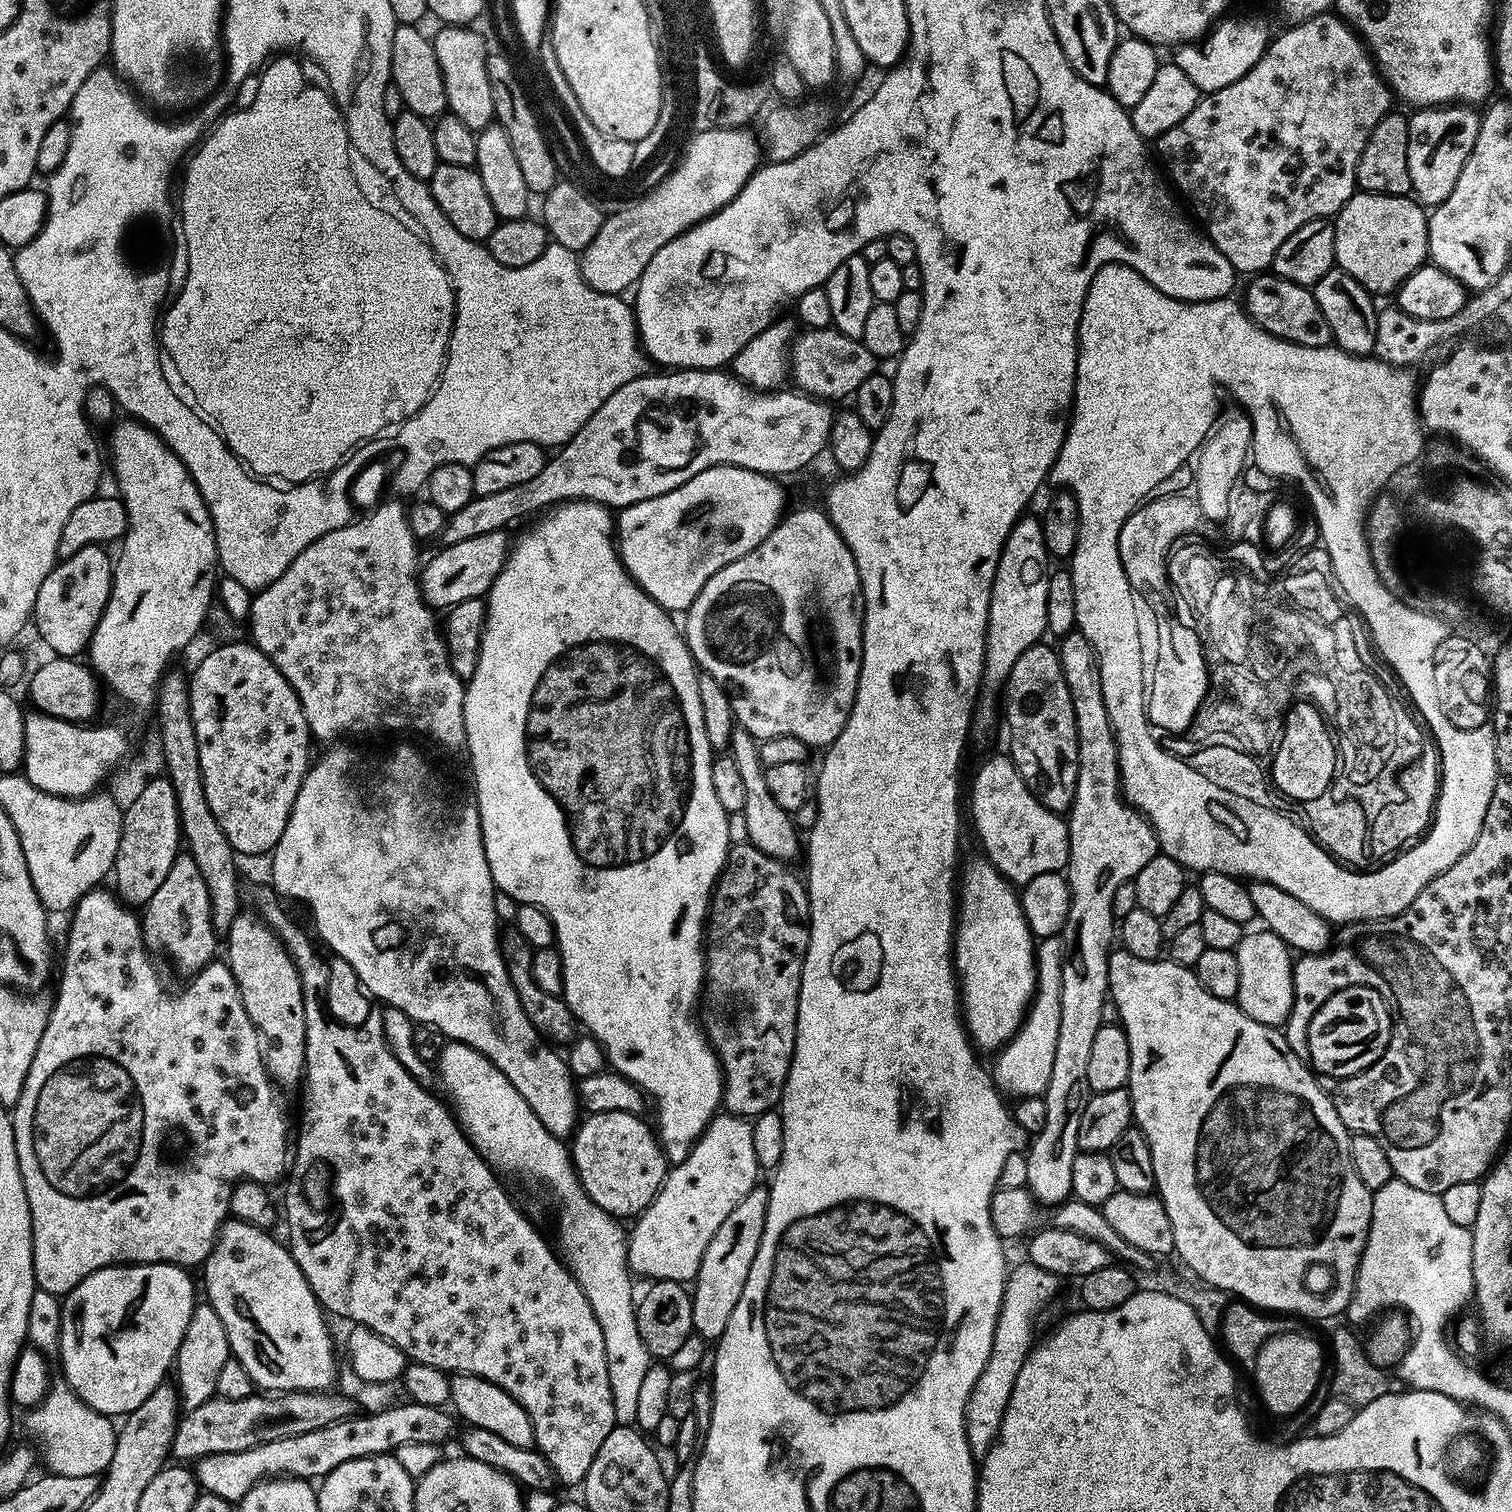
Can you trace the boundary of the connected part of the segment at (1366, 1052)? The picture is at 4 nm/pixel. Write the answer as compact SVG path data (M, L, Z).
M1344 987L1336 991L1311 1019L1307 1030L1307 1059L1321 1077L1337 1080L1357 1076L1382 1056L1391 1037L1391 1009L1384 997L1370 987Z

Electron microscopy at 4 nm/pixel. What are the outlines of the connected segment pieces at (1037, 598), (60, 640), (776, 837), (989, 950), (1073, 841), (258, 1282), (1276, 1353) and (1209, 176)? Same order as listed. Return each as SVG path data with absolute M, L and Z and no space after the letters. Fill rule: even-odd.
M1032 514L1021 516L1010 530L994 574L990 594L990 614L986 630L986 654L984 655L983 687L998 689L1008 679L1019 656L1045 639L1046 590L1050 575L1050 557L1042 538L1042 523Z
M88 544L78 554L63 557L55 568L46 574L46 582L38 590L34 628L53 648L60 658L76 658L87 649L94 630L106 610L106 602L112 593L113 557L104 553L103 547Z
M736 730L732 733L730 754L738 762L738 771L742 773L742 782L746 786L746 802L742 813L742 822L748 831L747 843L752 844L758 850L762 850L775 860L792 862L796 855L801 855L802 840L796 837L797 825L793 817L770 794L770 786L766 786L764 774L765 765L760 758L760 744L756 737L743 730Z
M987 862L972 864L965 872L963 869L962 887L958 892L958 919L954 929L954 971L962 997L962 1019L977 1049L1003 1048L1024 1023L1036 990L1036 950L1037 945L1024 917L1017 889Z
M1073 630L1059 641L1058 653L1060 657L1060 664L1062 674L1065 675L1066 686L1069 687L1070 700L1073 702L1074 718L1077 722L1077 784L1076 792L1073 795L1073 800L1070 809L1070 815L1067 817L1068 822L1068 867L1066 869L1066 879L1068 888L1072 892L1072 901L1070 902L1070 914L1068 921L1062 933L1064 941L1064 961L1062 962L1062 998L1060 999L1060 1017L1058 1018L1058 1046L1054 1046L1054 1070L1050 1070L1050 1082L1048 1089L1042 1095L1043 1102L1046 1106L1046 1126L1041 1133L1034 1136L1031 1141L1030 1149L1032 1153L1027 1153L1026 1159L1028 1161L1028 1182L1027 1187L1030 1189L1032 1195L1041 1205L1052 1204L1052 1206L1059 1206L1072 1196L1072 1175L1074 1174L1074 1158L1078 1151L1078 1126L1082 1123L1082 1110L1086 1106L1090 1089L1088 1087L1088 1075L1086 1069L1090 1067L1090 1050L1094 1043L1094 1034L1098 1034L1100 1025L1105 1023L1106 1016L1104 1016L1104 1003L1109 1003L1110 997L1108 995L1108 958L1113 951L1114 937L1118 932L1118 924L1112 915L1112 907L1114 906L1114 890L1118 890L1118 886L1132 882L1138 875L1139 871L1152 858L1160 852L1160 842L1156 839L1156 832L1149 824L1147 816L1143 812L1137 812L1131 804L1127 803L1122 795L1120 787L1120 759L1118 758L1118 750L1116 749L1116 739L1112 733L1110 726L1110 718L1106 710L1106 702L1102 698L1102 678L1100 677L1100 666L1096 659L1096 654L1092 650L1091 641L1087 640L1078 630Z
M229 1219L224 1227L220 1229L216 1237L216 1247L213 1248L208 1259L202 1265L204 1271L204 1284L202 1280L202 1288L208 1291L206 1296L207 1303L218 1314L218 1318L222 1318L222 1326L226 1326L226 1338L231 1355L246 1370L246 1374L250 1374L253 1385L257 1389L263 1390L268 1394L283 1394L285 1392L319 1392L321 1390L331 1389L333 1386L332 1379L336 1376L336 1360L332 1357L332 1336L328 1333L328 1324L324 1321L326 1317L325 1309L322 1307L319 1298L314 1294L314 1290L310 1286L310 1282L306 1278L306 1274L302 1274L302 1270L298 1266L298 1262L291 1254L287 1243L278 1241L272 1237L271 1231L263 1228L255 1228L253 1224L248 1224L245 1220Z
M1285 1330L1272 1336L1260 1347L1254 1361L1256 1368L1256 1388L1264 1399L1264 1404L1276 1416L1288 1416L1308 1404L1308 1399L1320 1384L1324 1372L1324 1348L1312 1336L1304 1332Z
M1325 14L1304 20L1301 24L1292 24L1281 34L1273 39L1265 50L1260 61L1246 73L1238 82L1226 86L1217 92L1209 92L1178 122L1178 126L1171 128L1166 134L1158 137L1160 144L1160 156L1168 167L1167 175L1172 175L1171 183L1180 187L1180 192L1192 203L1196 211L1195 219L1202 225L1212 245L1217 248L1232 263L1237 273L1260 274L1271 269L1274 254L1278 254L1278 246L1298 230L1298 226L1306 226L1306 222L1321 218L1335 217L1340 207L1357 191L1356 171L1358 170L1358 158L1362 158L1362 150L1378 122L1386 113L1393 111L1393 93L1380 75L1376 61L1372 59L1371 52L1364 47L1363 40L1340 19L1336 14Z

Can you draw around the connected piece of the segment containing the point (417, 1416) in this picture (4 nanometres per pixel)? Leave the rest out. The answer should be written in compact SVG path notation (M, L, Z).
M403 1403L396 1404L393 1408L384 1408L381 1412L372 1412L369 1416L349 1416L347 1420L310 1430L310 1434L278 1438L274 1442L237 1452L203 1456L195 1461L194 1475L205 1493L229 1502L238 1502L262 1480L295 1478L312 1482L327 1476L342 1462L392 1454L397 1451L395 1448L408 1448L411 1444L416 1448L423 1444L440 1444L451 1434L453 1417L448 1417L444 1408Z

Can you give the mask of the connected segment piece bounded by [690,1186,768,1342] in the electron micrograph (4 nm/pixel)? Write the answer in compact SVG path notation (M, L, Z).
M753 1188L746 1198L742 1198L742 1202L738 1202L738 1206L734 1206L734 1210L730 1210L730 1218L718 1226L718 1234L710 1238L710 1246L706 1246L706 1254L702 1254L700 1269L694 1281L696 1289L692 1288L690 1293L694 1332L705 1342L719 1341L730 1322L730 1314L734 1314L734 1306L738 1306L738 1298L742 1298L754 1254L758 1254L758 1246L762 1242L767 1209L768 1188Z

